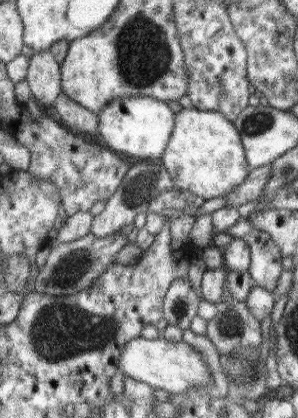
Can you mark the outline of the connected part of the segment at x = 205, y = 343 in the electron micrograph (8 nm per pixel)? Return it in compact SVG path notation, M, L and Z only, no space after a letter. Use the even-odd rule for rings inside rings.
M186 329L182 333L182 341L188 343L194 351L202 353L202 357L206 359L210 371L212 371L212 381L214 381L214 389L216 389L216 395L226 399L226 393L228 393L228 381L226 381L226 375L222 375L222 369L220 369L220 363L218 363L218 351L214 349L214 345L204 337L204 335L194 335L190 329Z

